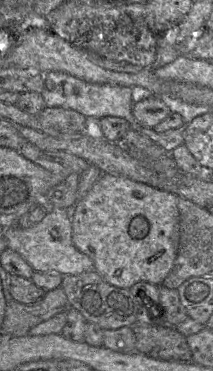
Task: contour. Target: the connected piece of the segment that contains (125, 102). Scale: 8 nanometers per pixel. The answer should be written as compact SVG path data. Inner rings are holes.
M49 71L44 73L45 80L51 81L53 90L47 90L44 83L42 92L47 108L64 108L77 111L92 122L98 122L104 117L119 117L127 120L134 130L138 129L138 122L133 115L133 88L113 84L89 83L70 74Z

